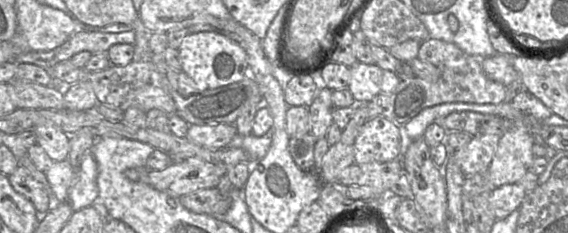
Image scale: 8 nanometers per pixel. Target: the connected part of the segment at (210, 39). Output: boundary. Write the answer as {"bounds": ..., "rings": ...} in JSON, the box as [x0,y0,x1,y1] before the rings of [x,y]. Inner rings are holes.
{"bounds":[177,31,249,90],"rings":[[[210,31],[189,33],[177,50],[181,70],[200,90],[226,86],[249,76],[249,65],[244,48],[222,33]]]}

